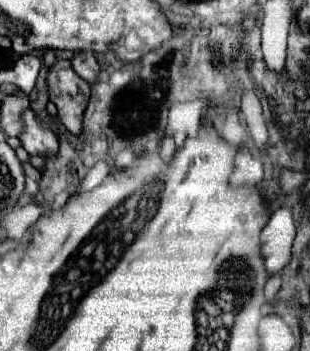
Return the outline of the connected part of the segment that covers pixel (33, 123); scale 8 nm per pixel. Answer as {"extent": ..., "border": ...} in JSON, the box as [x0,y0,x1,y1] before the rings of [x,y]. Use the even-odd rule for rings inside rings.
{"extent":[19,109,59,159],"border":[[[31,109],[25,111],[23,121],[25,121],[25,129],[19,137],[23,143],[23,149],[29,155],[41,155],[43,159],[47,159],[49,155],[57,155],[59,151],[57,135],[43,121],[39,121]]]}

